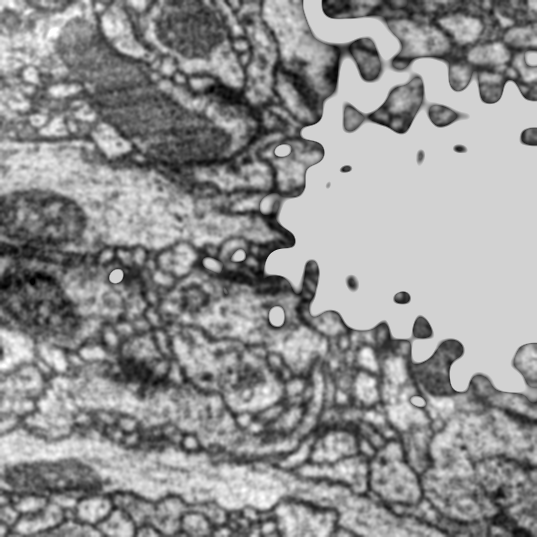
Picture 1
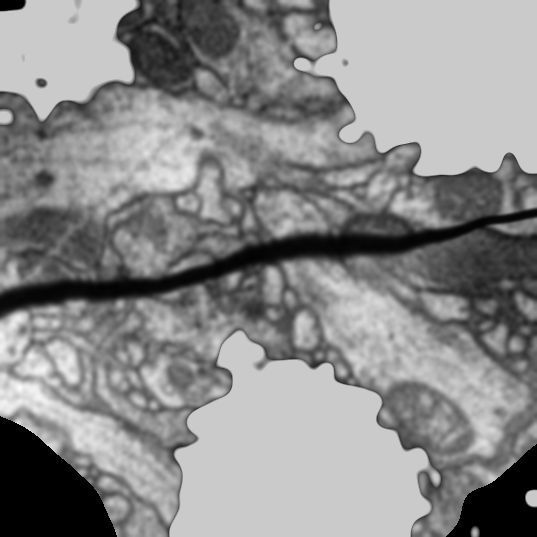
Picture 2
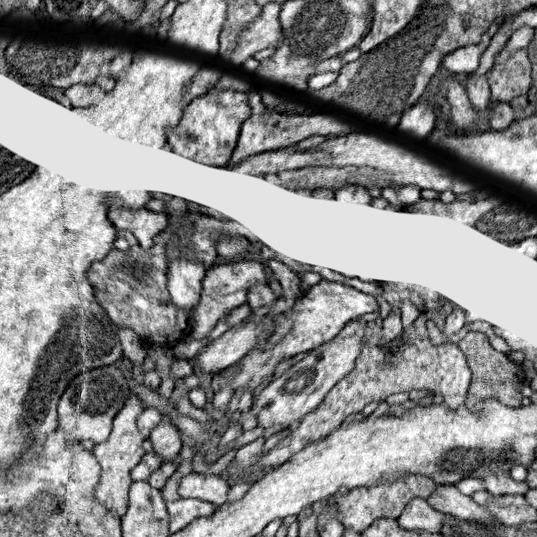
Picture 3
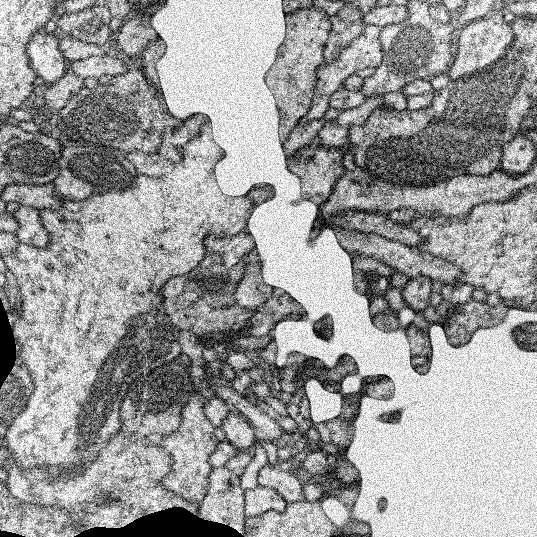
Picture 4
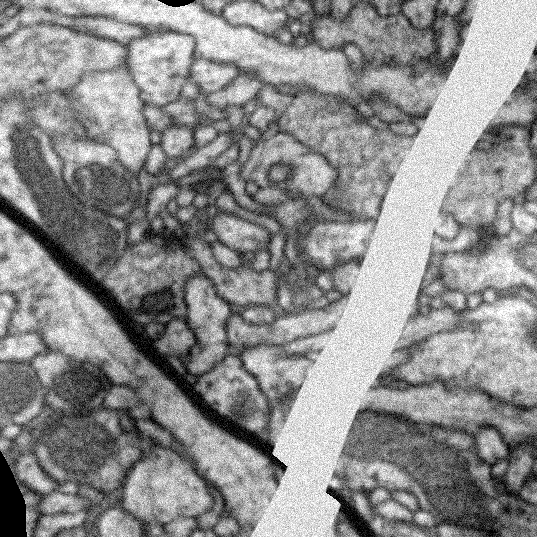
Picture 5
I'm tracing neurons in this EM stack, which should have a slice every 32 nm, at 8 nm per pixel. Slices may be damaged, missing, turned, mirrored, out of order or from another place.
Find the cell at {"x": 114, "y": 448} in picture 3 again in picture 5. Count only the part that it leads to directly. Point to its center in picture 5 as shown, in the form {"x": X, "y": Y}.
{"x": 110, "y": 110}

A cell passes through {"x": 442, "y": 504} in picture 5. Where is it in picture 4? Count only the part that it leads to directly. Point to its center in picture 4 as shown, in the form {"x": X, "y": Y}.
{"x": 464, "y": 135}

